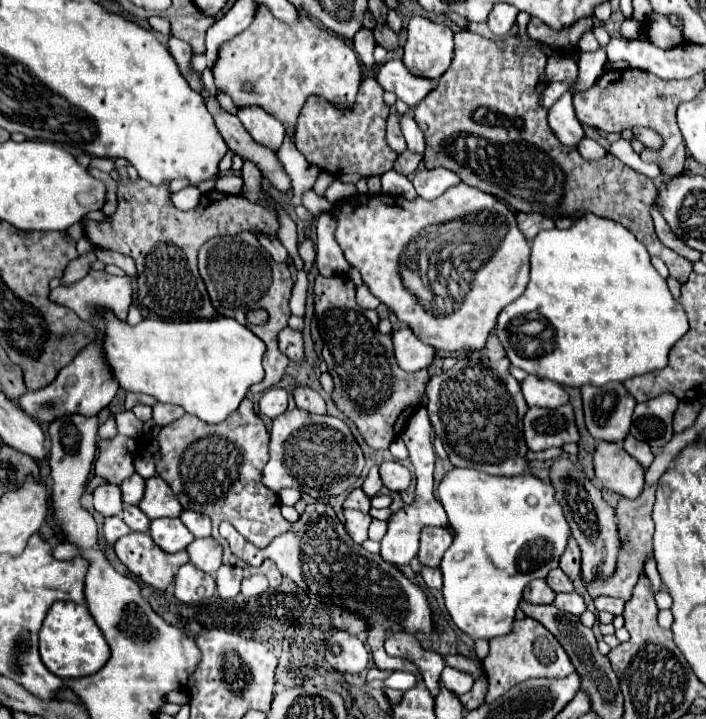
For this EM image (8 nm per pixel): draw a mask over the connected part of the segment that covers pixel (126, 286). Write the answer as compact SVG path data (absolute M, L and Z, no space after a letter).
M91 269L81 281L77 281L71 287L59 286L50 291L49 298L59 305L67 305L73 309L83 321L91 323L97 331L105 329L105 313L115 313L119 321L127 319L127 311L131 307L131 279L125 276L110 275L106 271L96 271Z

